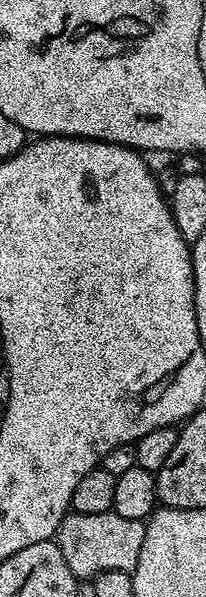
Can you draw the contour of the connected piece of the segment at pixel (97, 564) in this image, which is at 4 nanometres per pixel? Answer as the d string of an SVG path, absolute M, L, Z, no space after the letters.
M113 511L101 515L68 512L57 534L57 544L61 555L65 555L65 563L69 563L69 571L80 579L94 579L101 572L134 573L141 543L145 543L144 522L121 519Z

